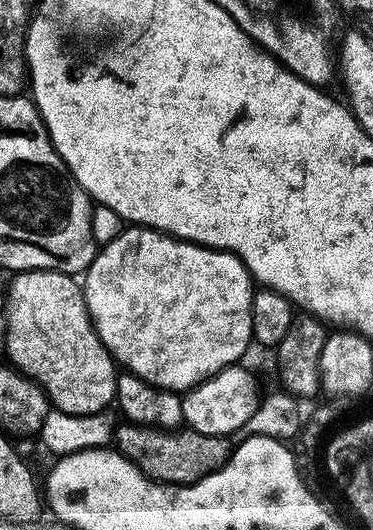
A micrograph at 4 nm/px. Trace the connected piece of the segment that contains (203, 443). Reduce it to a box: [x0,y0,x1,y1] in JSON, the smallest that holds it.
[112,423,232,485]

